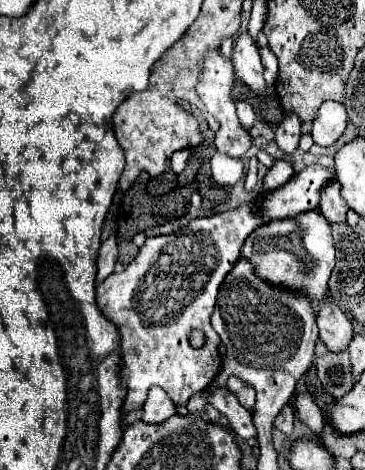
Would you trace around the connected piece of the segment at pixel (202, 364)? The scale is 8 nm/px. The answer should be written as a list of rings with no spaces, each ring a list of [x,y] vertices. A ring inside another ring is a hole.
[[[317,164],[305,166],[303,170],[293,174],[291,180],[285,182],[283,188],[279,190],[261,194],[255,200],[235,210],[195,218],[185,228],[173,234],[147,238],[139,256],[121,274],[111,274],[109,278],[105,278],[103,284],[97,286],[99,308],[111,322],[115,322],[115,326],[121,332],[121,354],[125,360],[123,380],[127,382],[127,396],[123,402],[123,412],[139,410],[145,404],[145,398],[151,386],[161,386],[169,394],[169,398],[175,402],[175,406],[185,406],[193,394],[203,392],[213,384],[217,372],[223,366],[223,360],[219,354],[221,340],[219,340],[219,334],[211,328],[209,318],[211,318],[221,282],[231,272],[235,262],[241,258],[243,242],[263,222],[269,222],[275,218],[293,218],[295,214],[315,210],[319,206],[319,192],[323,190],[323,186],[327,186],[333,180],[335,180],[335,172],[323,166],[317,166]],[[195,328],[203,330],[207,336],[205,346],[199,350],[193,350],[189,346],[189,332]]]

